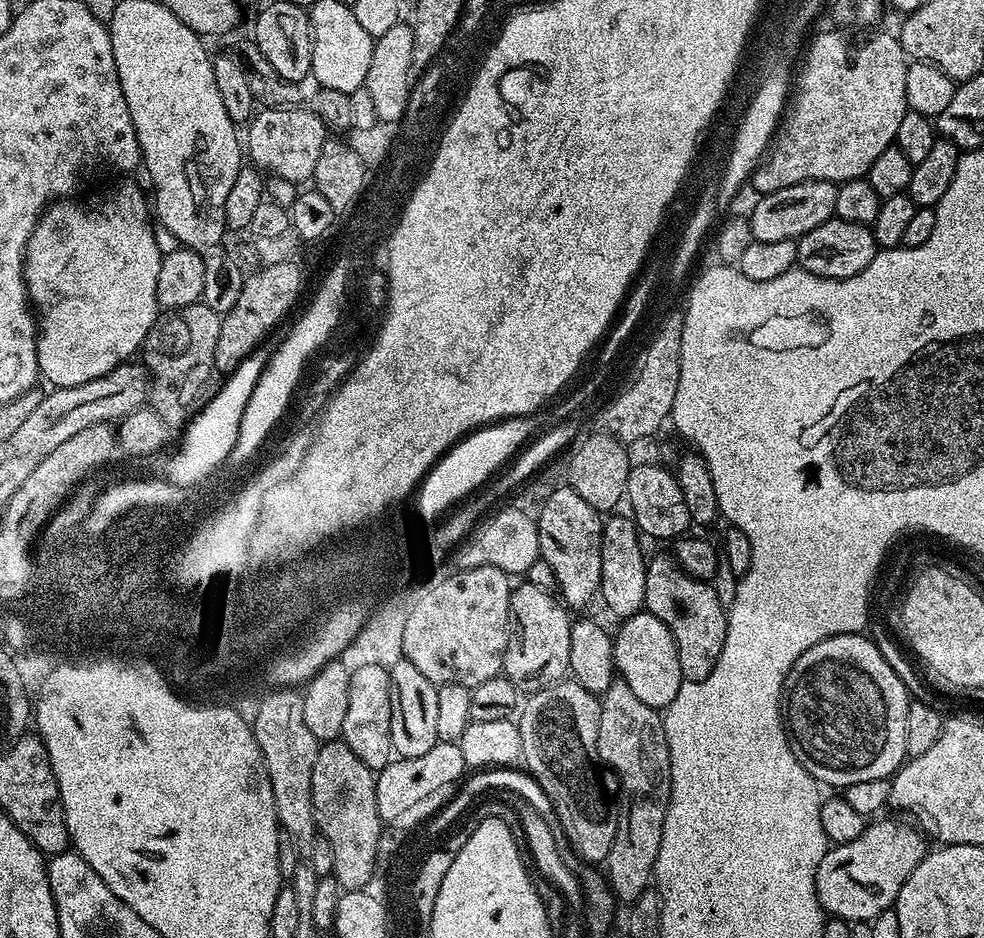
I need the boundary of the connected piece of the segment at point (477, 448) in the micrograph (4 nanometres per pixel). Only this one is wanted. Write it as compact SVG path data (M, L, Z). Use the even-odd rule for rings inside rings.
M534 418L510 422L501 428L478 434L468 442L460 441L453 445L424 477L426 488L423 488L420 512L424 512L428 517L428 514L441 510L445 515L452 507L479 491L527 445L537 428L540 428L540 422Z

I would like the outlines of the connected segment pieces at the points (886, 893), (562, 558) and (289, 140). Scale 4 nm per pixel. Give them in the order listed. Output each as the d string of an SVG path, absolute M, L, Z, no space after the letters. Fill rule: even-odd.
M879 820L872 822L877 824L869 823L864 832L854 838L854 842L829 847L822 858L816 875L816 893L821 908L829 917L849 922L871 922L878 914L895 905L906 878L910 878L910 874L914 874L917 866L924 861L925 837L911 823Z
M571 486L556 488L544 500L540 516L535 517L540 543L540 559L554 570L559 595L569 609L588 604L600 591L602 574L602 530L604 520L595 512L590 502L585 502ZM564 595L564 596L563 596Z
M304 106L265 108L253 115L246 131L246 152L252 155L251 163L257 169L269 168L284 180L312 180L314 166L318 166L318 154L322 154L326 139L324 123L316 112Z

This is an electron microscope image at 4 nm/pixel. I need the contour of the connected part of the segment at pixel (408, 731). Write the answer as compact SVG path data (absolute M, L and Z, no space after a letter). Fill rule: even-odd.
M401 658L388 668L388 677L392 683L390 702L390 734L392 750L400 758L418 758L418 754L426 754L438 742L438 694L437 685L426 678L414 666L414 662Z

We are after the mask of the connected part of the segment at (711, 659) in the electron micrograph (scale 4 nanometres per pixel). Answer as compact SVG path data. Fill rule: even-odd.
M651 557L646 570L644 606L666 626L666 630L670 630L678 650L678 666L682 666L685 680L702 682L710 678L710 670L714 670L722 654L728 625L726 605L718 602L718 594L714 594L711 583L695 580L689 572L680 569L675 559Z

